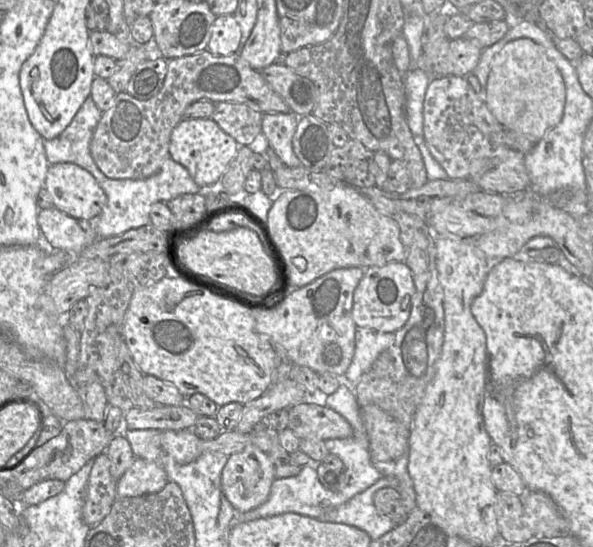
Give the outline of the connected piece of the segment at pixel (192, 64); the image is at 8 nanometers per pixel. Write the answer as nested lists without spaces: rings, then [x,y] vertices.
[[[206,49],[168,60],[162,88],[149,100],[138,100],[126,91],[116,94],[114,105],[102,113],[91,139],[94,162],[112,179],[140,180],[156,174],[170,157],[172,130],[182,120],[185,109],[199,100],[246,104],[263,114],[290,112],[260,72],[252,69],[239,53],[216,56]]]

